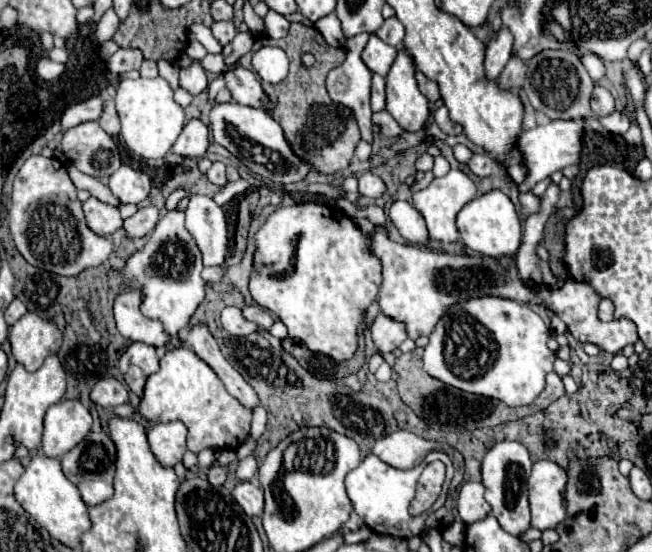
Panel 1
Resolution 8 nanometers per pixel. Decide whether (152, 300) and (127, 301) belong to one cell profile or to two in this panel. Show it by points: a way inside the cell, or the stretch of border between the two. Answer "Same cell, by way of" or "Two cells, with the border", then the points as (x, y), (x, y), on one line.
Two cells, with the border (124, 288), (130, 289), (130, 291), (136, 289), (141, 291), (140, 309), (147, 318), (160, 320), (169, 334), (181, 334)

